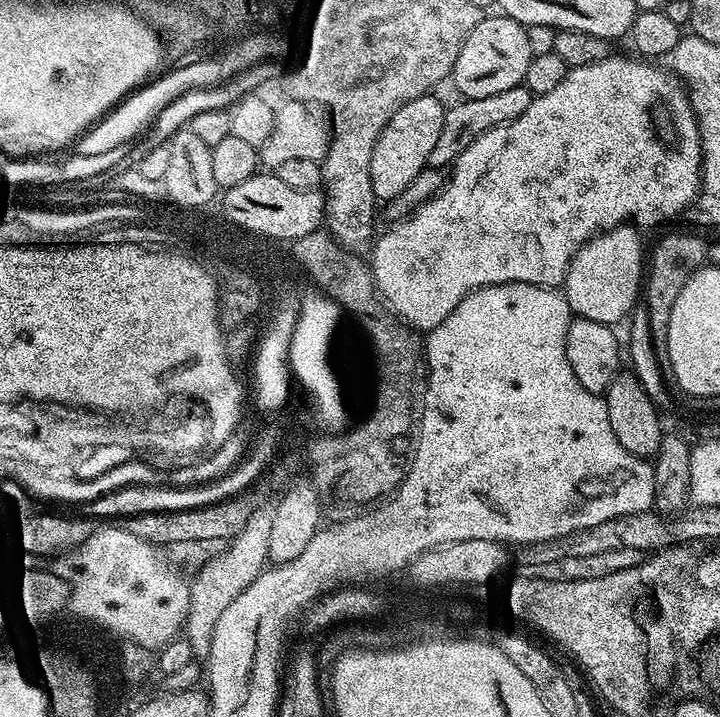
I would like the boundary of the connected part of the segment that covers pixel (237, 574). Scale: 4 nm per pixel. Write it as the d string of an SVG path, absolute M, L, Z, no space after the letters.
M256 510L246 524L224 547L217 551L203 567L195 573L191 581L190 615L186 621L184 636L191 644L195 659L206 660L210 654L213 630L227 606L263 572L269 561L269 540L272 517L269 513Z

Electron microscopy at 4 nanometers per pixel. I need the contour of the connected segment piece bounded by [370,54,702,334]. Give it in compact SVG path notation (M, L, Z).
M611 54L593 64L569 67L566 78L562 78L562 82L558 82L558 86L555 90L550 90L550 94L535 97L526 114L514 118L514 122L503 124L494 130L486 130L482 138L470 142L470 146L462 150L456 163L451 165L452 181L449 179L436 195L421 203L415 209L417 212L413 216L406 217L401 224L394 225L389 232L375 237L371 245L372 260L370 259L372 280L381 301L392 316L407 325L409 329L427 334L442 322L446 322L446 318L450 318L450 310L454 310L454 306L458 306L462 298L466 298L479 288L514 282L556 288L563 285L576 251L597 233L609 232L612 228L627 225L629 221L640 230L652 228L663 220L674 219L679 212L684 212L691 204L693 207L697 203L700 195L702 153L700 130L696 126L696 115L692 113L690 93L684 81L675 72L664 66L659 68L656 65L659 63L632 56Z

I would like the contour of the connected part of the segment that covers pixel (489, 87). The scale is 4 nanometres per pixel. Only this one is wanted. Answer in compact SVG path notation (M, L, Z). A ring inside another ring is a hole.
M488 14L474 26L474 30L471 30L470 36L463 43L450 80L456 83L459 95L465 100L490 98L494 94L502 94L502 90L510 90L523 84L526 66L530 66L532 58L527 27L512 17Z

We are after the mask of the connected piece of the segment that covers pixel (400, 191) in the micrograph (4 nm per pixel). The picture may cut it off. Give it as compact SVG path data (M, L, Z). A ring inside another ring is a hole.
M427 94L406 102L379 134L370 157L370 182L377 201L403 197L411 183L429 167L428 159L438 143L438 134L442 134L446 111L445 105L440 105L433 96Z

